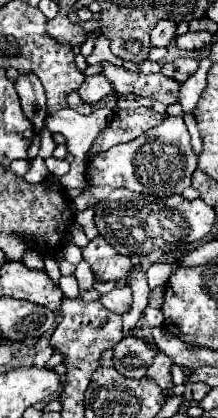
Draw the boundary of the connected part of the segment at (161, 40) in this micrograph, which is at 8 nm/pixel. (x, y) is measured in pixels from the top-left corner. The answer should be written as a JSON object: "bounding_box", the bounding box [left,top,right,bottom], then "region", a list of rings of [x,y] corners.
{"bounding_box":[150,20,176,46],"region":[[[160,20],[150,32],[152,46],[170,46],[176,36],[176,24],[172,20]]]}

